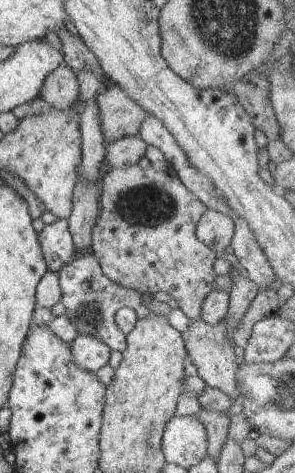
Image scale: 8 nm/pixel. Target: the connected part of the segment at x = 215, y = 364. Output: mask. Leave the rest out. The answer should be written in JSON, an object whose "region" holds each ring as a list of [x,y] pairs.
{"region":[[[226,317],[213,325],[207,324],[204,320],[191,321],[189,328],[183,333],[185,346],[187,348],[188,362],[196,366],[197,375],[207,384],[208,387],[221,390],[234,402],[240,392],[235,381],[236,371],[239,360],[234,355],[234,344],[231,343],[229,336],[226,336],[224,326]]]}

